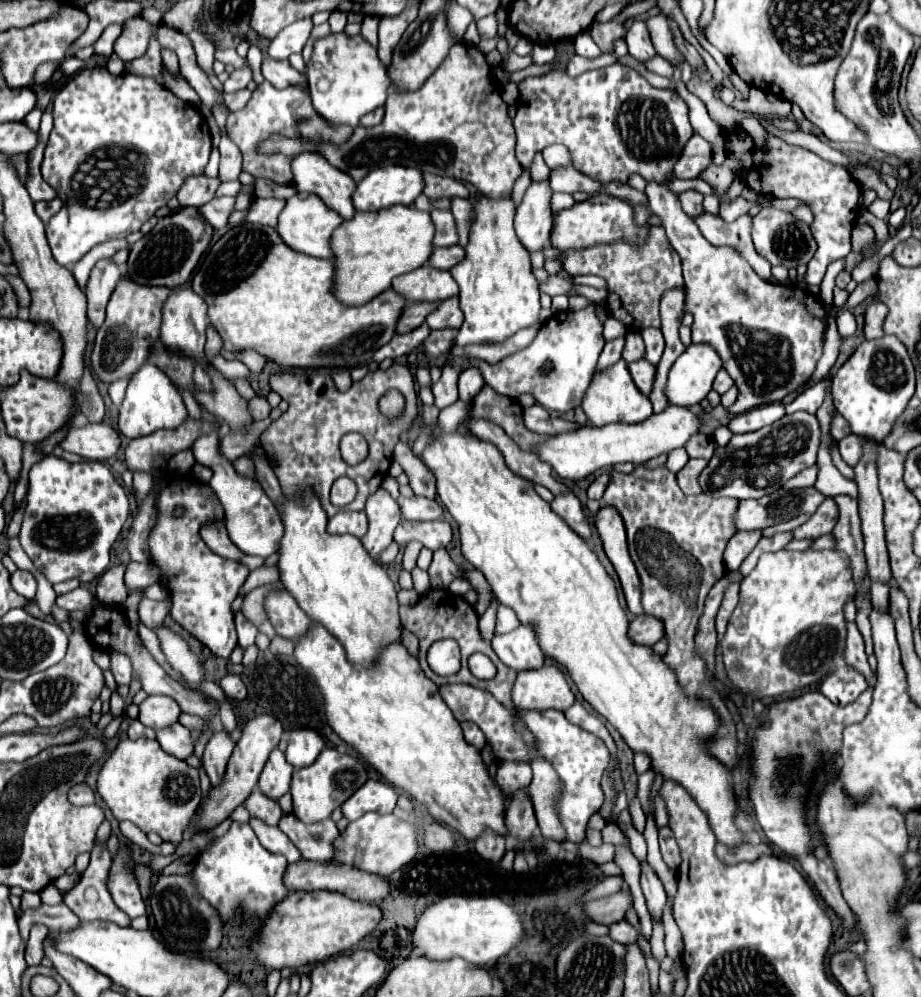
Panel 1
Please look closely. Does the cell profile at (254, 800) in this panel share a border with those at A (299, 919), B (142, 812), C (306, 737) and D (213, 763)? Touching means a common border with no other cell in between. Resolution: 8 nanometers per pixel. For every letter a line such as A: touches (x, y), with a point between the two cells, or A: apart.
A: apart
B: apart
C: apart
D: apart

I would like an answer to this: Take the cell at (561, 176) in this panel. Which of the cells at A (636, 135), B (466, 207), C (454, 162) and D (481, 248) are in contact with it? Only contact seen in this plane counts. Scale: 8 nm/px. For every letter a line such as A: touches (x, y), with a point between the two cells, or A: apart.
A: touches (584, 174)
B: apart
C: apart
D: apart

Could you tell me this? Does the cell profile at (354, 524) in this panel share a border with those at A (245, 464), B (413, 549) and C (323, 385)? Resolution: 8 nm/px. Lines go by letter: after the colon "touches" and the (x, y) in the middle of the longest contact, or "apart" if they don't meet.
A: apart
B: apart
C: touches (345, 510)

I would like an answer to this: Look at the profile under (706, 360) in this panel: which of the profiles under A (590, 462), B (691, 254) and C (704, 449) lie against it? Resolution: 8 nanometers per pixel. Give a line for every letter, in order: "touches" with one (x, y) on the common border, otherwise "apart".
A: touches (678, 405)
B: touches (713, 348)
C: apart

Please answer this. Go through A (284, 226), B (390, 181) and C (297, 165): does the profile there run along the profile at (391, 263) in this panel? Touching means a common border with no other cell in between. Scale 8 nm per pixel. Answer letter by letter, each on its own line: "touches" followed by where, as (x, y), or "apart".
A: touches (331, 239)
B: touches (384, 208)
C: touches (351, 217)

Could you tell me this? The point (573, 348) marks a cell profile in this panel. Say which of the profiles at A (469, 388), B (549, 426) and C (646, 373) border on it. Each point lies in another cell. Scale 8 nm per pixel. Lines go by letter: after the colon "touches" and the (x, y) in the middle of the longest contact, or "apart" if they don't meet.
A: touches (463, 371)
B: touches (547, 409)
C: apart

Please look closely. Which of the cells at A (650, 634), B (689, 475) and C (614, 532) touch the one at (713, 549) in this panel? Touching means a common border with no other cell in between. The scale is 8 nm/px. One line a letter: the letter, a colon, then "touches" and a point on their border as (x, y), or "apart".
A: touches (658, 619)
B: touches (682, 490)
C: touches (629, 553)

